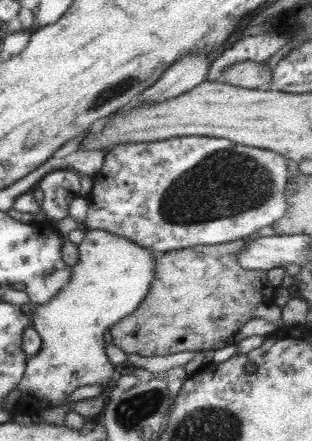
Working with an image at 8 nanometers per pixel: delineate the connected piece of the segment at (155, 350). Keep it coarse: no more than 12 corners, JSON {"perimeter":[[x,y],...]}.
{"perimeter":[[246,242],[156,254],[126,355],[216,351],[272,304]]}

